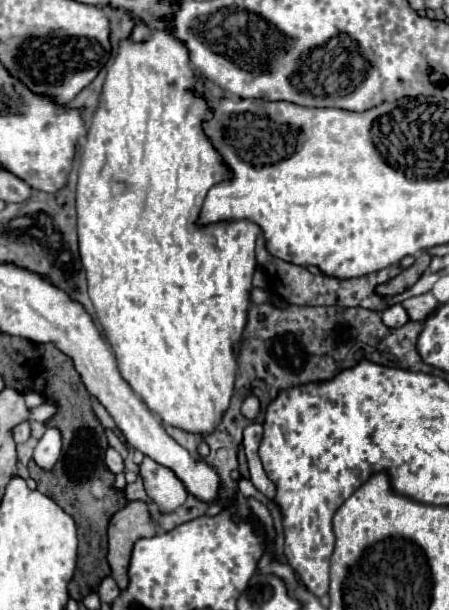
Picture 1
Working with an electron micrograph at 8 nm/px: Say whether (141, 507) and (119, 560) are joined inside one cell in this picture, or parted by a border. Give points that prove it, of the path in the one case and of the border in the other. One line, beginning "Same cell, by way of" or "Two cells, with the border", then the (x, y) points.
Same cell, by way of (125, 534)

